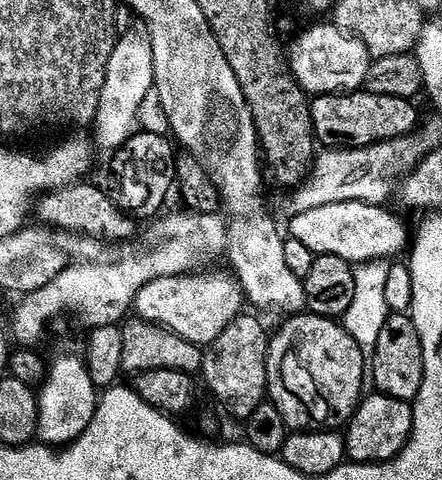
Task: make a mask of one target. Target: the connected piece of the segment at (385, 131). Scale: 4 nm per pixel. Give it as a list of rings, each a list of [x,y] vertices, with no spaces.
[[[344,92],[321,97],[319,102],[320,107],[317,105],[314,110],[314,134],[328,148],[373,146],[375,142],[404,138],[422,122],[413,103],[398,96]]]

